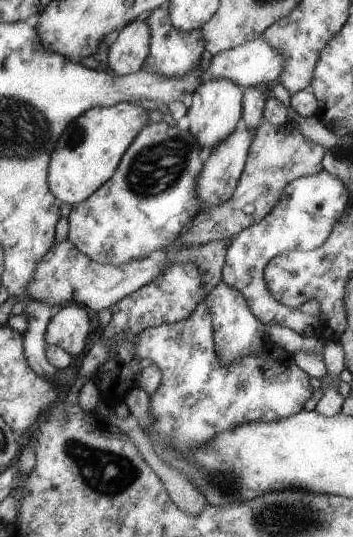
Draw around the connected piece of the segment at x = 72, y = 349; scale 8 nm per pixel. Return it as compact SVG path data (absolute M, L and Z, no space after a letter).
M77 303L61 307L54 311L46 329L46 344L66 350L70 355L79 356L87 348L91 334L91 320L85 307Z

